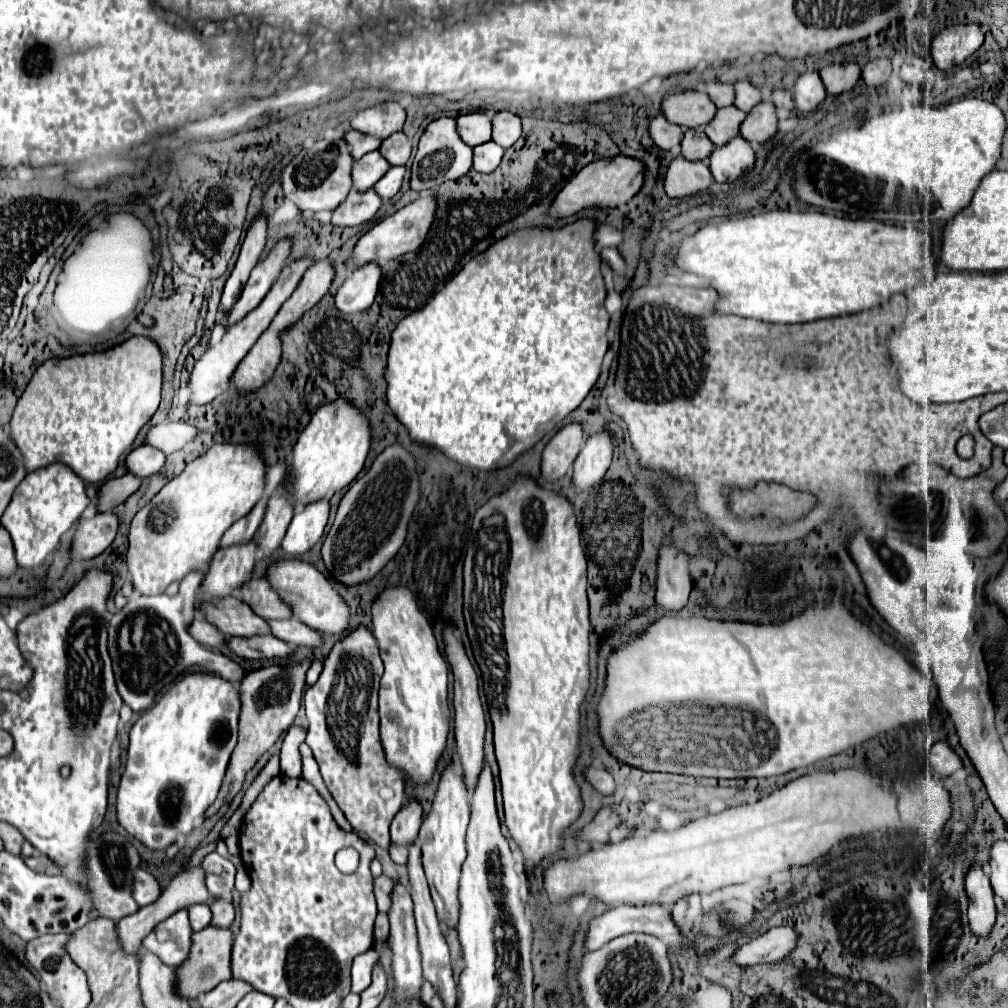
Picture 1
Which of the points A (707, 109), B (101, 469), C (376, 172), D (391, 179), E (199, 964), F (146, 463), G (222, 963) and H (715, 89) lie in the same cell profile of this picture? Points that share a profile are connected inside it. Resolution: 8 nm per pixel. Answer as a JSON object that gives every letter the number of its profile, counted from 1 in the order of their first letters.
{"A":1,"B":2,"C":3,"D":4,"E":5,"F":6,"G":5,"H":7}

